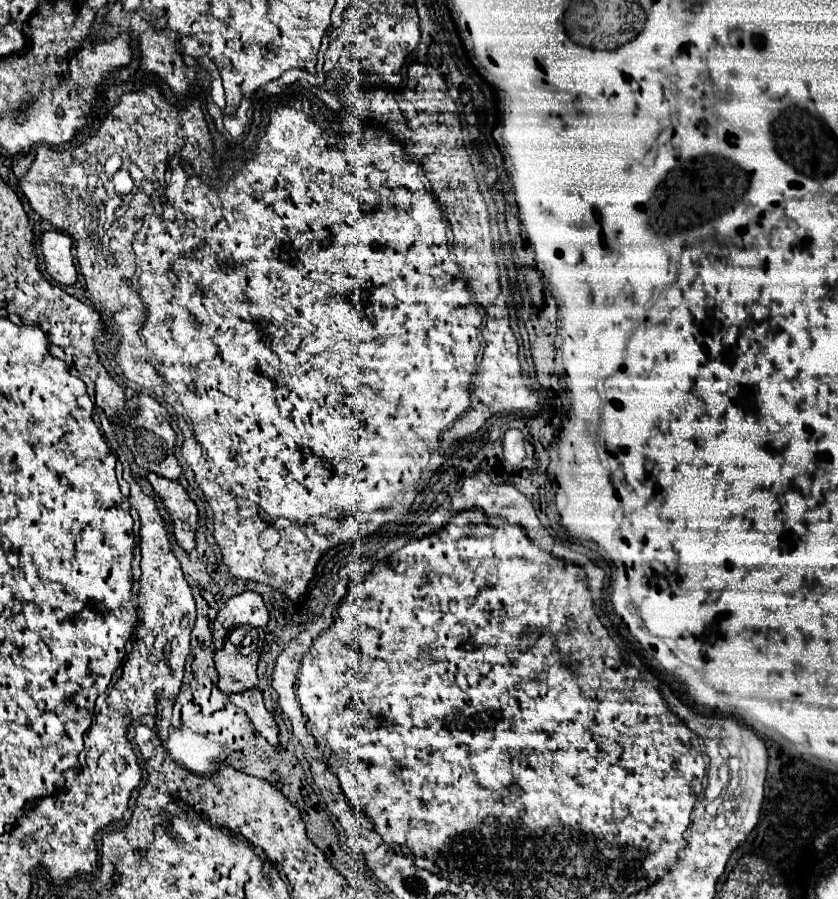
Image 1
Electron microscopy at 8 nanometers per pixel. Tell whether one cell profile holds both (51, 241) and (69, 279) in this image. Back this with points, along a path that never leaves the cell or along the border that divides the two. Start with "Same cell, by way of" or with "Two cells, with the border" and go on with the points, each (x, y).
Same cell, by way of (46, 250)

